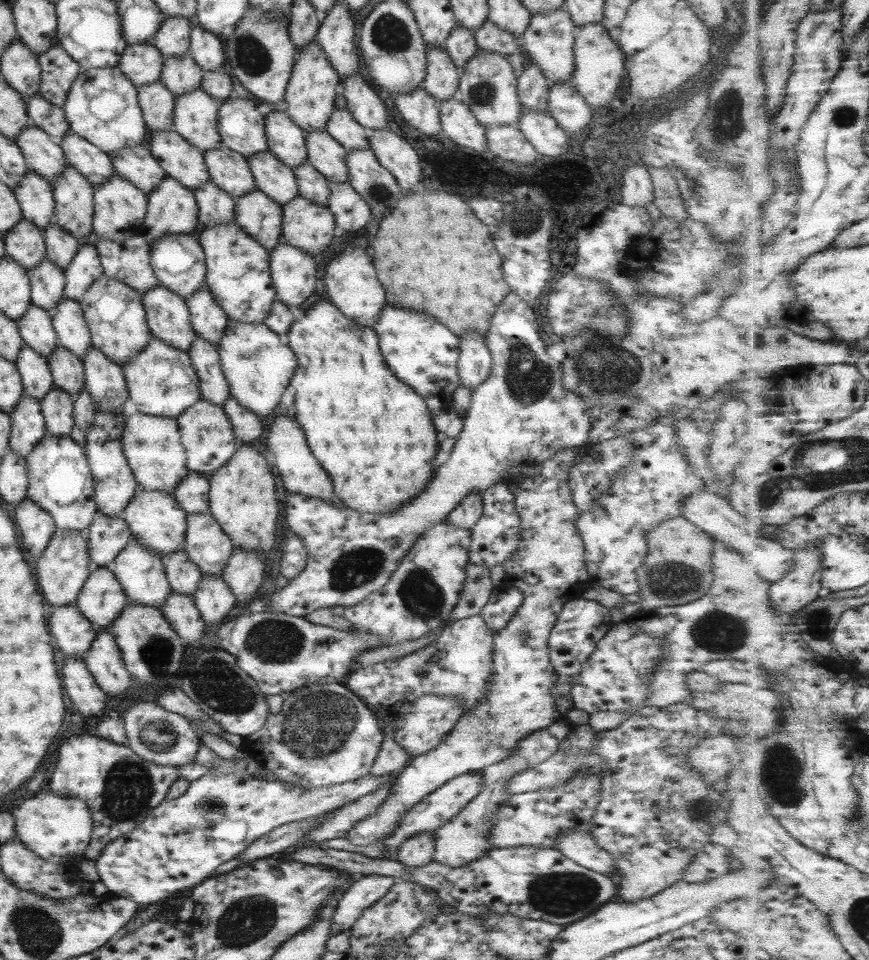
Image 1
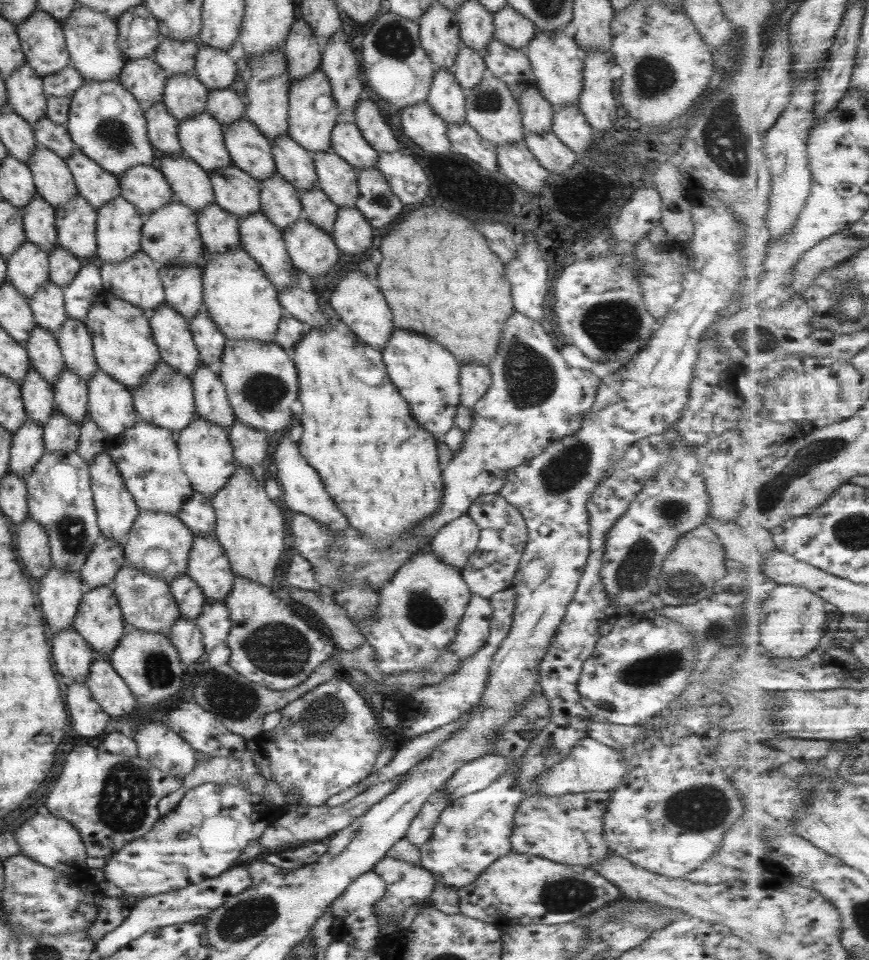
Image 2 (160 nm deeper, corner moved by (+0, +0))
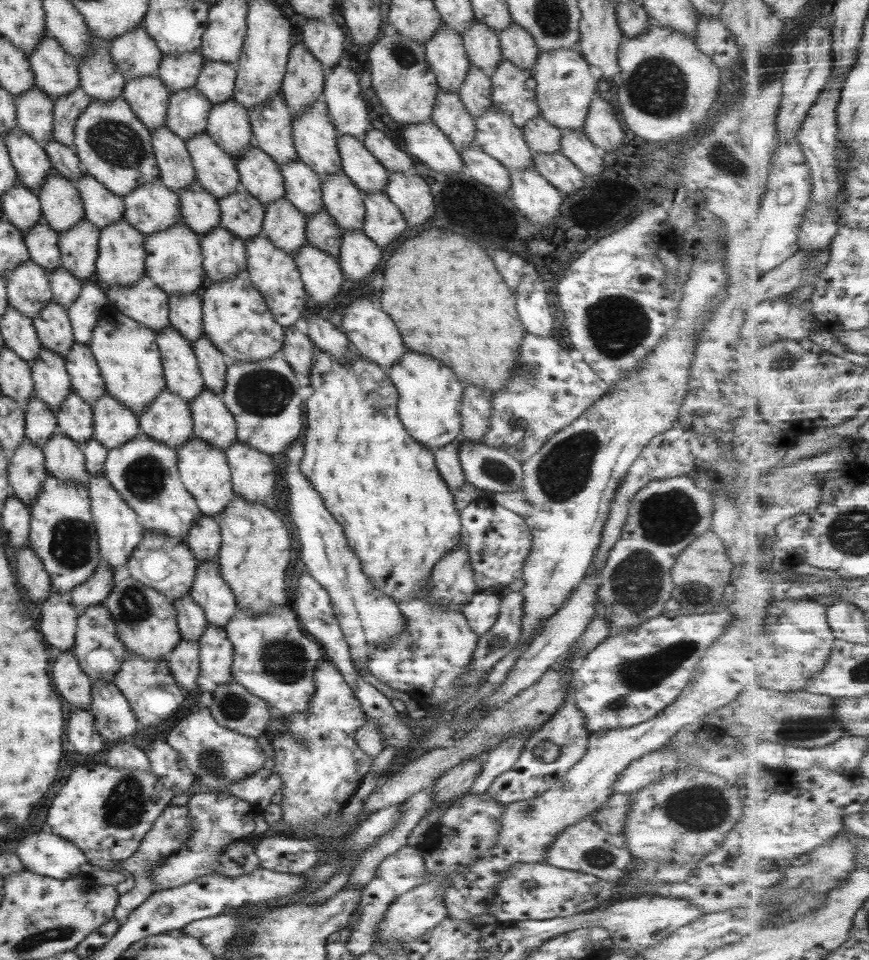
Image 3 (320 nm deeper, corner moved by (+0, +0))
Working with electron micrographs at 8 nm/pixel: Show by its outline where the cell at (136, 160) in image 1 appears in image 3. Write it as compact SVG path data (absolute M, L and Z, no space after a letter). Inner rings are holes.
M159 180L135 187L129 195L122 198L121 203L124 207L122 218L143 236L153 235L173 226L180 216L177 193L171 193Z

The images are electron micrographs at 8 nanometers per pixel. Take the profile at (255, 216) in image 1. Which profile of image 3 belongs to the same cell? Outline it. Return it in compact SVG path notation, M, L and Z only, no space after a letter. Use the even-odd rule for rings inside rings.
M259 234L249 238L249 241L245 241L244 248L246 255L244 269L247 271L249 282L257 292L260 292L273 321L282 329L300 325L301 314L306 310L305 298L307 296L294 260L289 255L285 255L285 252L273 247L269 239L261 237Z

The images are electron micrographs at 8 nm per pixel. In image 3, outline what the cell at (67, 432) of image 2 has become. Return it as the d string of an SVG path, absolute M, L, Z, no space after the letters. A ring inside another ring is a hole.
M54 433L46 440L41 452L44 457L46 474L61 480L88 483L88 473L84 468L81 444L73 442L64 434Z

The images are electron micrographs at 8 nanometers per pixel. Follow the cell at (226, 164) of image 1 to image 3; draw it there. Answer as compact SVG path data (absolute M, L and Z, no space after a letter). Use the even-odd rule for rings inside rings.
M238 187L235 193L217 199L220 224L245 244L249 238L260 234L264 206L253 199L245 190Z

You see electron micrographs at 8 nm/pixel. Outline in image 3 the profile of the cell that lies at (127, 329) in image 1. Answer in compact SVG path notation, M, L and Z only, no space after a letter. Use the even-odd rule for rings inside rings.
M105 304L101 309L89 340L88 347L100 370L104 390L135 414L144 410L164 387L161 359L155 341L154 331L127 319L111 304Z

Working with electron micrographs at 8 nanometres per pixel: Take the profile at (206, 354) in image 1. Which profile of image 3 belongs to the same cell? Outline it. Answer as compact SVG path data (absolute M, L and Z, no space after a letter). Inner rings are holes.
M202 388L188 407L192 436L223 451L236 441L234 418L217 394L213 394L208 388Z

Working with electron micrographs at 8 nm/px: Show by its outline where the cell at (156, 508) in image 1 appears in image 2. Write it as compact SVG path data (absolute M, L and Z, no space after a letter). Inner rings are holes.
M139 510L136 519L132 522L132 527L124 535L122 551L125 563L128 566L132 566L132 568L143 570L145 554L149 550L163 550L163 554L169 560L167 568L171 568L171 570L159 570L157 576L168 582L174 576L179 576L186 572L187 559L193 537L191 531L176 516L163 514L162 512L151 512L150 510Z

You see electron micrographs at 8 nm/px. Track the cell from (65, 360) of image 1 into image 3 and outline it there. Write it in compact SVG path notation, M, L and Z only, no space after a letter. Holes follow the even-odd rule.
M73 391L67 393L60 407L54 411L55 433L64 434L81 446L93 432L92 407Z

